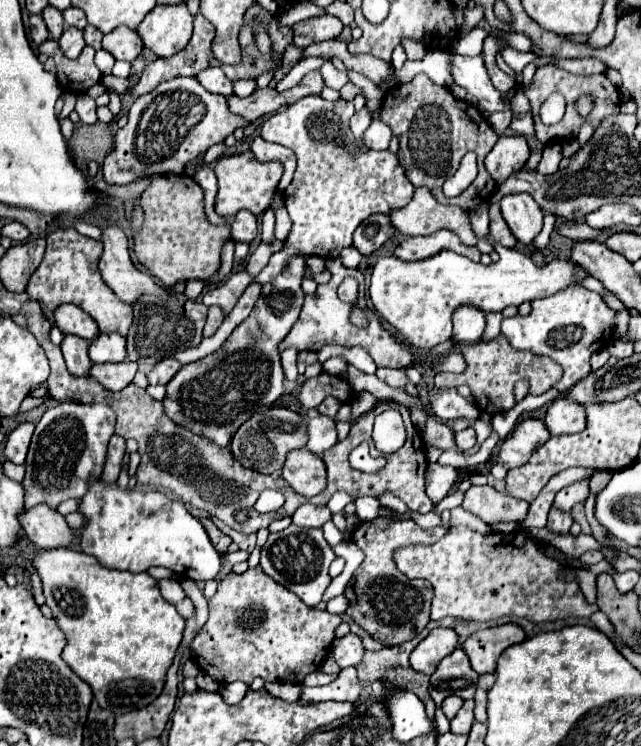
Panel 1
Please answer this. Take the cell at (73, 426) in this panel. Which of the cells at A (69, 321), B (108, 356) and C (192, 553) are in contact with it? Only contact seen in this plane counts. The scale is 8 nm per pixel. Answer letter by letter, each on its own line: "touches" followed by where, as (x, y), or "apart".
A: apart
B: apart
C: touches (87, 486)

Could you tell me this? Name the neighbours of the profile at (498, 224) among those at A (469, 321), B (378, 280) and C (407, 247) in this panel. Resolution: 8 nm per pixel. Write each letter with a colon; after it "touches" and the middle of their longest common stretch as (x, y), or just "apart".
A: apart
B: touches (503, 245)
C: apart

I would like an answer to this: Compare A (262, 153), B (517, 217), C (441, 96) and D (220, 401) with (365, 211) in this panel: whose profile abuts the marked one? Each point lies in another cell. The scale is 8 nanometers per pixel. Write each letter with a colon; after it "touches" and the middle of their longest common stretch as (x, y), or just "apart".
A: touches (283, 146)
B: apart
C: touches (404, 171)
D: touches (283, 269)

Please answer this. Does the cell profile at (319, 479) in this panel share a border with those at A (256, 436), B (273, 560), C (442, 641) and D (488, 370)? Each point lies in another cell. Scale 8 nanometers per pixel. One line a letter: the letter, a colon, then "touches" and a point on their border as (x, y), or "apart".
A: touches (286, 456)
B: apart
C: apart
D: apart

